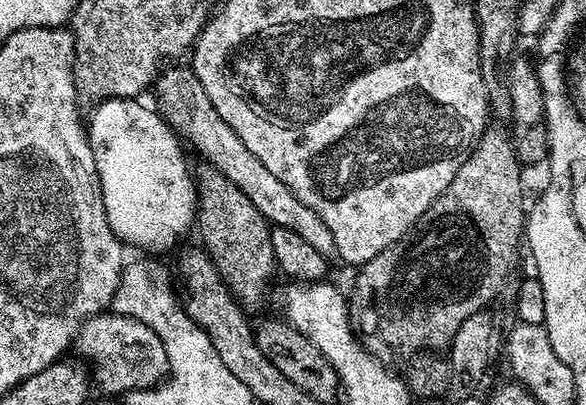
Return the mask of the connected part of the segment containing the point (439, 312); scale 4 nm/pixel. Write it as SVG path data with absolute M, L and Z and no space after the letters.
M494 127L488 128L484 131L483 134L479 137L479 142L475 144L475 148L472 149L471 154L467 156L465 159L465 163L463 166L455 172L453 175L453 183L449 183L449 187L441 194L434 203L429 206L429 208L425 211L425 215L420 219L419 224L415 226L413 230L413 235L408 235L403 238L402 242L390 251L386 253L382 253L381 255L373 255L373 259L369 259L366 261L364 265L358 266L357 272L359 273L355 277L355 294L350 294L349 297L349 312L351 315L351 328L355 330L356 334L361 338L363 342L363 346L367 348L367 352L373 354L373 356L378 359L378 361L382 361L384 365L391 367L394 366L394 361L402 361L406 362L408 359L422 354L424 351L443 351L450 346L451 340L453 339L453 335L457 335L457 327L461 327L461 323L465 323L465 319L469 319L469 315L473 315L477 311L481 311L482 309L487 309L490 306L490 301L494 299L495 296L498 295L499 292L503 289L503 284L507 281L507 276L511 273L511 268L515 265L515 260L519 257L519 249L521 253L521 246L525 241L525 205L523 209L523 177L521 174L521 166L517 158L515 158L515 146L511 141L507 142L507 137L503 133L498 133Z

